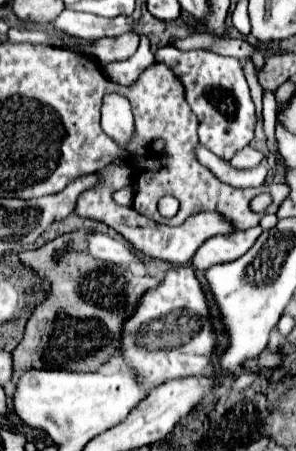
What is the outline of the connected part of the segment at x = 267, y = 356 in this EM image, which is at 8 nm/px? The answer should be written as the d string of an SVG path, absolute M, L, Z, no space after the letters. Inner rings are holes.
M266 349L256 361L248 361L246 371L262 371L262 369L276 369L280 365L280 351Z

